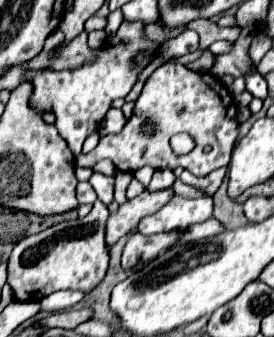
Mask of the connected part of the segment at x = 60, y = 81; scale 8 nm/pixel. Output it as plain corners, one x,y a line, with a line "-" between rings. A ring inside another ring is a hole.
122,22
118,32
108,38
108,42
98,48
92,62
84,62
80,68
72,70
42,70
26,74
22,82
32,84
30,104
36,112
52,112
56,116
56,128
60,136
68,142
74,156
80,154
86,136
98,130
102,118
106,116
110,102
116,98
126,98
128,92
138,82
140,72
156,58
160,42
148,40
144,34
144,22
-
144,52
144,60
136,62
136,56

